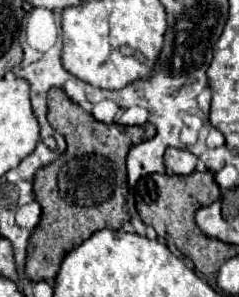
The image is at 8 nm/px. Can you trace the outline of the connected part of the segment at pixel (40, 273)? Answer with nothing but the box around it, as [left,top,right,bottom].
[26,87,130,281]

